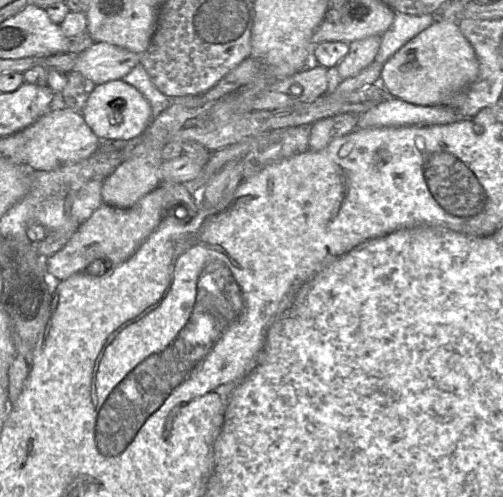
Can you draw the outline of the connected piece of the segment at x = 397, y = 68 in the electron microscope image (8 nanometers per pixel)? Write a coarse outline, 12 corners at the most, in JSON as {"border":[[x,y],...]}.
{"border":[[437,21],[383,66],[390,97],[444,106],[477,78],[473,46]]}

